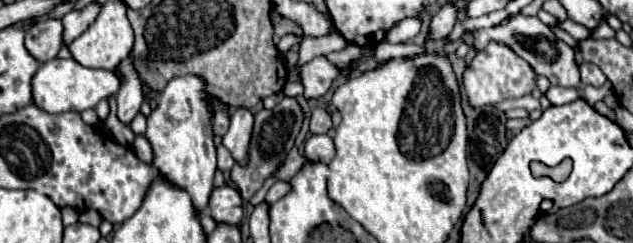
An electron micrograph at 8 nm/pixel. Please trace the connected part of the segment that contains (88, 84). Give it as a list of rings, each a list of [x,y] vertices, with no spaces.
[[[53,58],[41,64],[41,68],[37,70],[37,76],[33,76],[33,102],[51,114],[69,112],[69,110],[83,112],[87,108],[95,108],[99,100],[113,96],[119,90],[119,84],[121,82],[113,70],[85,68],[77,64],[73,58],[69,60]]]

